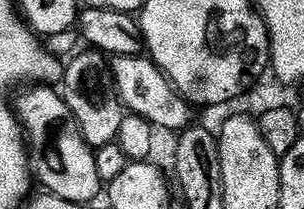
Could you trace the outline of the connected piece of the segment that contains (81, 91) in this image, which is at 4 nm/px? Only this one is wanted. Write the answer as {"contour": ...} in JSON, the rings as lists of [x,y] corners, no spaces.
{"contour":[[[92,47],[74,52],[64,62],[59,92],[71,115],[75,115],[85,142],[94,147],[112,146],[116,142],[119,123],[123,123],[127,110],[121,104],[121,96],[117,94],[111,61],[105,53]]]}

